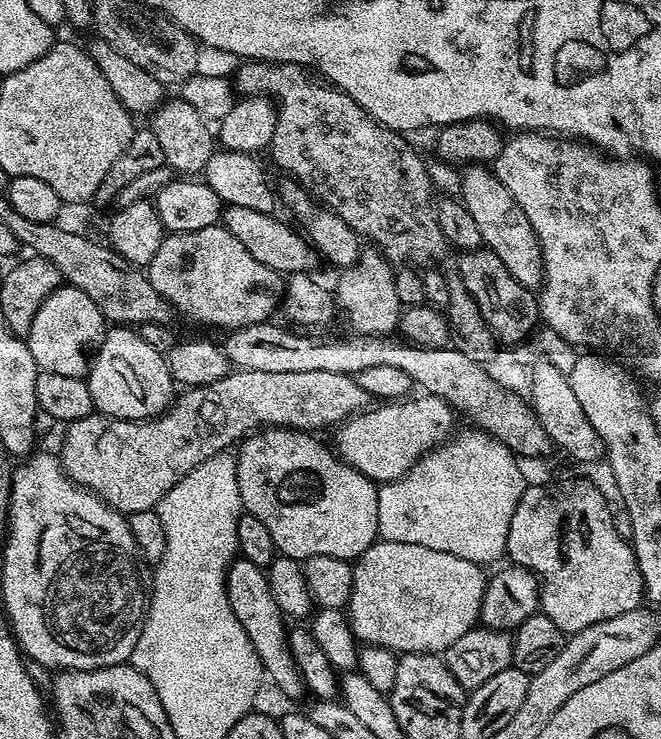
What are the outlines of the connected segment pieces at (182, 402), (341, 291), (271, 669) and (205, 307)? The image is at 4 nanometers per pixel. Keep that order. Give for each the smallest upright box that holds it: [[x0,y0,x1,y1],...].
[[58,370,370,514],[334,246,402,336],[226,558,305,700],[146,224,285,330]]

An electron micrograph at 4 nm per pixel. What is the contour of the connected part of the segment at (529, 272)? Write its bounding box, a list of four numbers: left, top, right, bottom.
[458,163,544,290]

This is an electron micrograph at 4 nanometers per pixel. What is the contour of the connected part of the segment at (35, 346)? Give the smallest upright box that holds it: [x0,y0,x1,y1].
[26,286,106,378]

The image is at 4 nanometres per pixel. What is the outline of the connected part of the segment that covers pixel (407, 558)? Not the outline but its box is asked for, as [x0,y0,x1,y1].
[346,540,486,654]

